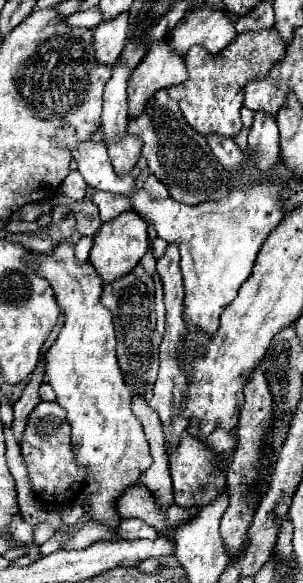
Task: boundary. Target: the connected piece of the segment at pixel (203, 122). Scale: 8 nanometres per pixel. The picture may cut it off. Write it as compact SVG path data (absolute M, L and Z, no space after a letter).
M274 27L240 33L226 49L222 49L216 55L208 53L200 45L194 45L184 55L190 79L186 83L170 87L168 95L180 103L184 119L198 133L202 135L218 133L224 137L236 137L242 129L240 107L246 83L264 77L274 63L282 61L284 55L286 45Z

